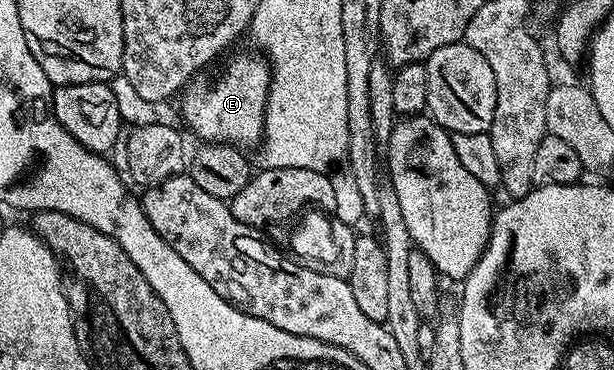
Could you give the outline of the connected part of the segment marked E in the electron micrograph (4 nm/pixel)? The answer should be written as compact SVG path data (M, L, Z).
M253 54L235 55L210 86L193 84L184 91L181 104L179 102L180 121L186 122L190 132L201 138L197 140L228 142L241 148L244 142L253 142L256 138L258 141L262 137L271 71L264 57Z

